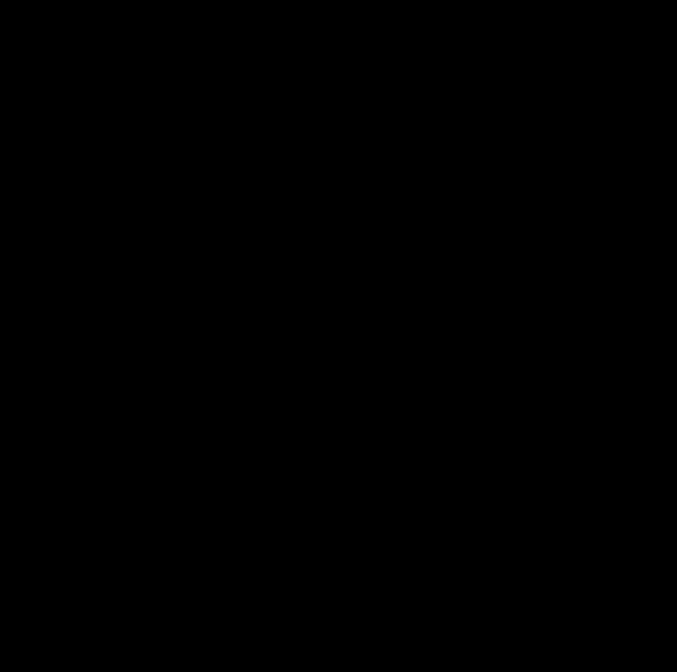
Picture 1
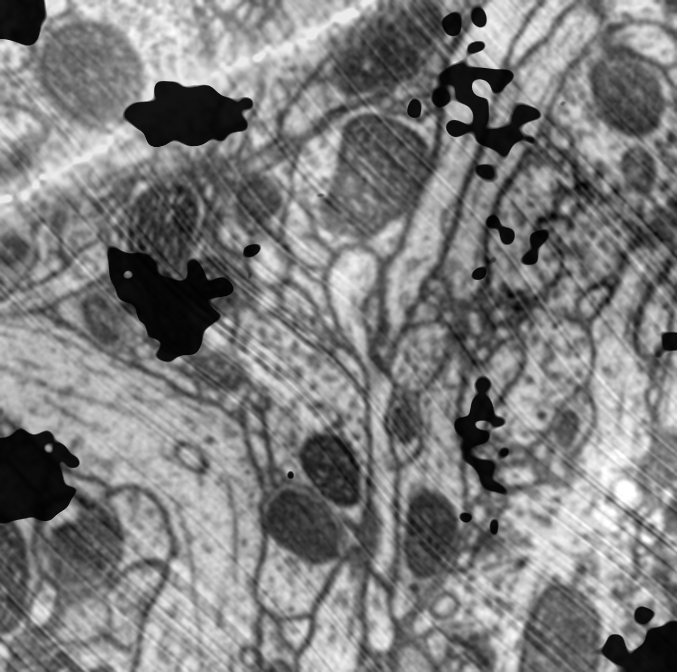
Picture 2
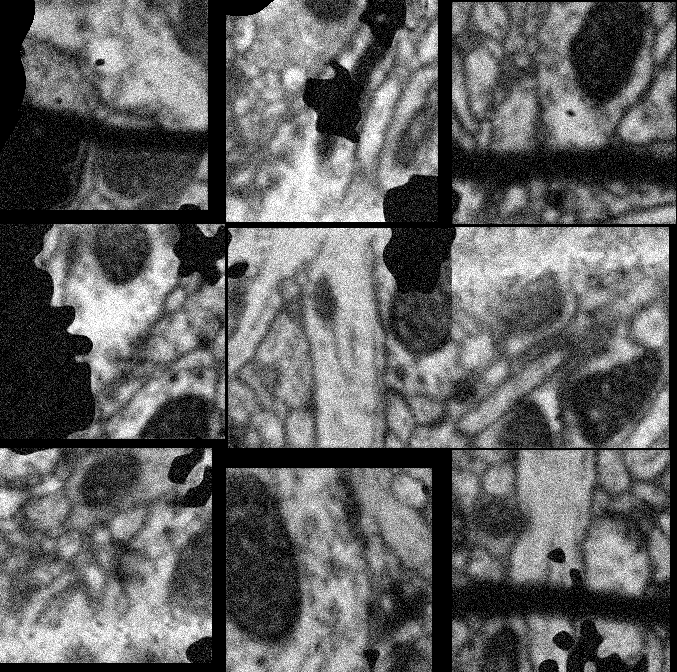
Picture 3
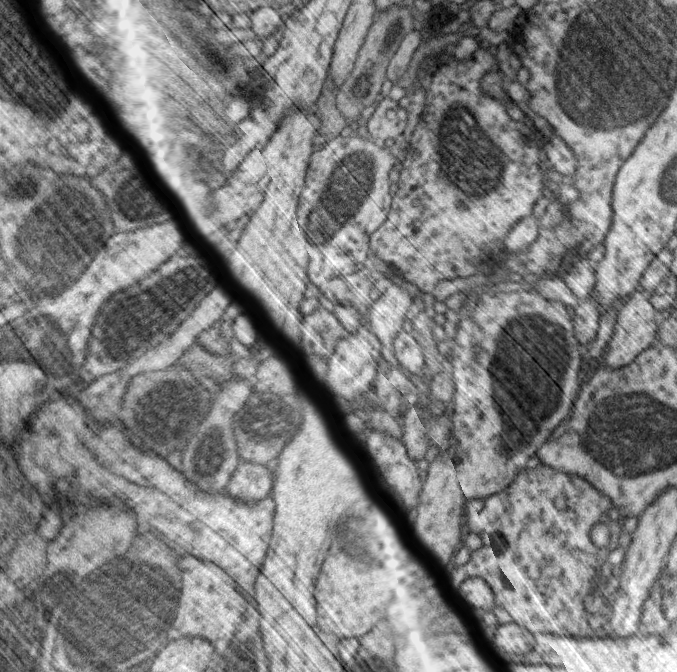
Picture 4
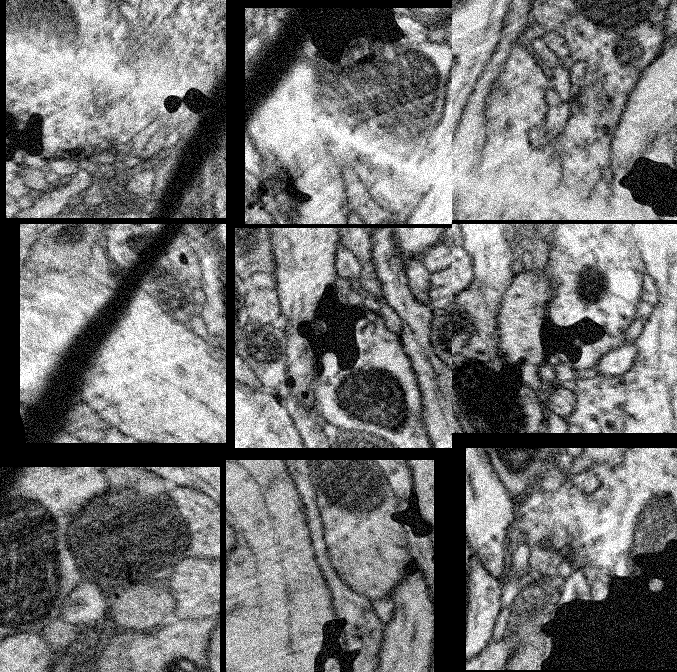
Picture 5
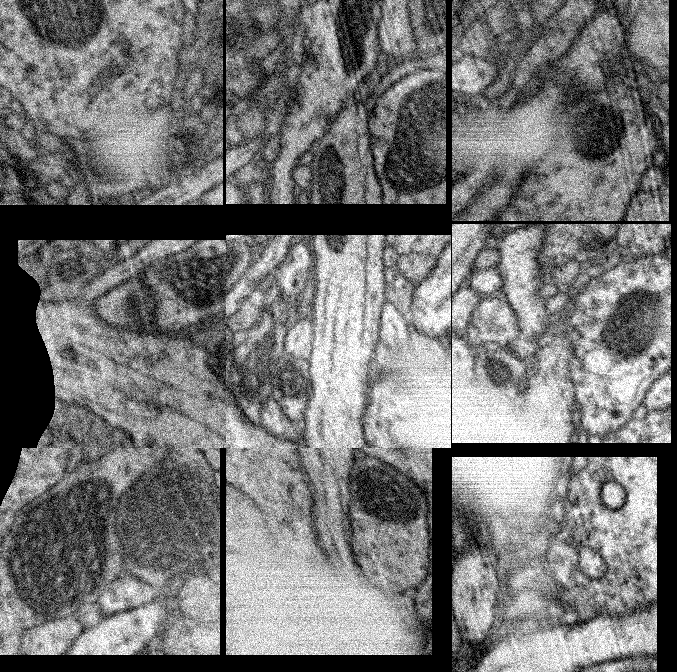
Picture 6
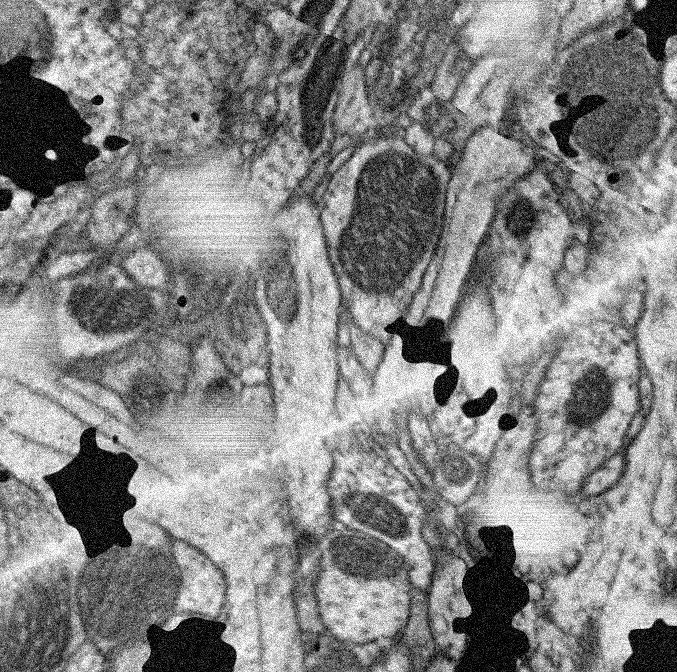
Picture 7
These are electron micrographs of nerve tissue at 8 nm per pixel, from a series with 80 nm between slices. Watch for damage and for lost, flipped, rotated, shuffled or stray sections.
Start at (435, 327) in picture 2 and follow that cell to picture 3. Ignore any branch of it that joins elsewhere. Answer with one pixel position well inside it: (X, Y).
(491, 17)

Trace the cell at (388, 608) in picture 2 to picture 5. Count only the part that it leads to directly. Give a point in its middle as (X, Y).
(486, 599)

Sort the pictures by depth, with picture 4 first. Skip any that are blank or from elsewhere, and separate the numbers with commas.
4, 3, 6, 7, 5, 2

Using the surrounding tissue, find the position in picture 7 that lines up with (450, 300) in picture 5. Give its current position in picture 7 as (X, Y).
(451, 435)

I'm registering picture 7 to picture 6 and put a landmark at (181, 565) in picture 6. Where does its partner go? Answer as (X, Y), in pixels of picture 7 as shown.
(126, 636)

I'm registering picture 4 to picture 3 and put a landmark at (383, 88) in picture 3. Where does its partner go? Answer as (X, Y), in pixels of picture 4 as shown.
(349, 28)

